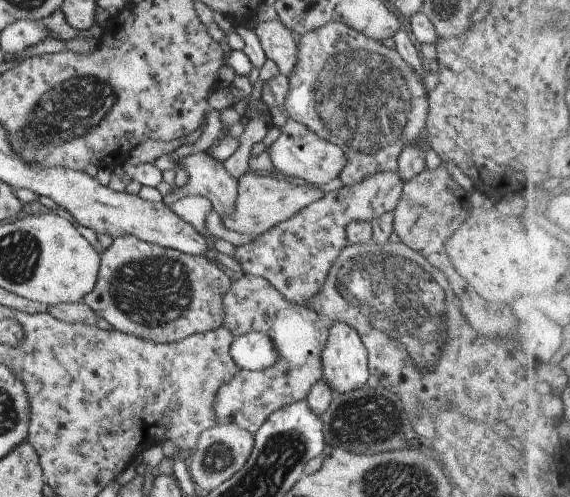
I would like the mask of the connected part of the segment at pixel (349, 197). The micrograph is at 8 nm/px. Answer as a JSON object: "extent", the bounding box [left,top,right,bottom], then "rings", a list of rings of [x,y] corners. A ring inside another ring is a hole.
{"extent":[233,171,402,309],"rings":[[[397,171],[373,172],[353,185],[342,185],[274,225],[251,243],[235,248],[233,257],[239,261],[245,274],[262,277],[290,304],[311,309],[310,300],[318,294],[328,269],[347,245],[346,225],[351,222],[370,223],[384,213],[392,213],[402,185]]]}

